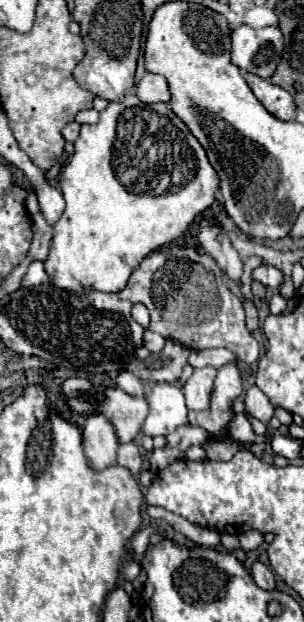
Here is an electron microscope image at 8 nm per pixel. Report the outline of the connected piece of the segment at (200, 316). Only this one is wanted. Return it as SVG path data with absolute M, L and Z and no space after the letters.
M168 246L164 250L154 250L144 262L132 272L128 286L122 292L90 292L88 300L98 310L122 312L130 324L132 340L142 346L144 328L130 316L134 304L144 304L150 312L148 330L162 334L190 350L206 348L228 348L240 362L254 364L258 360L260 348L254 336L244 326L244 308L238 296L224 284L222 270L216 262L190 246Z

